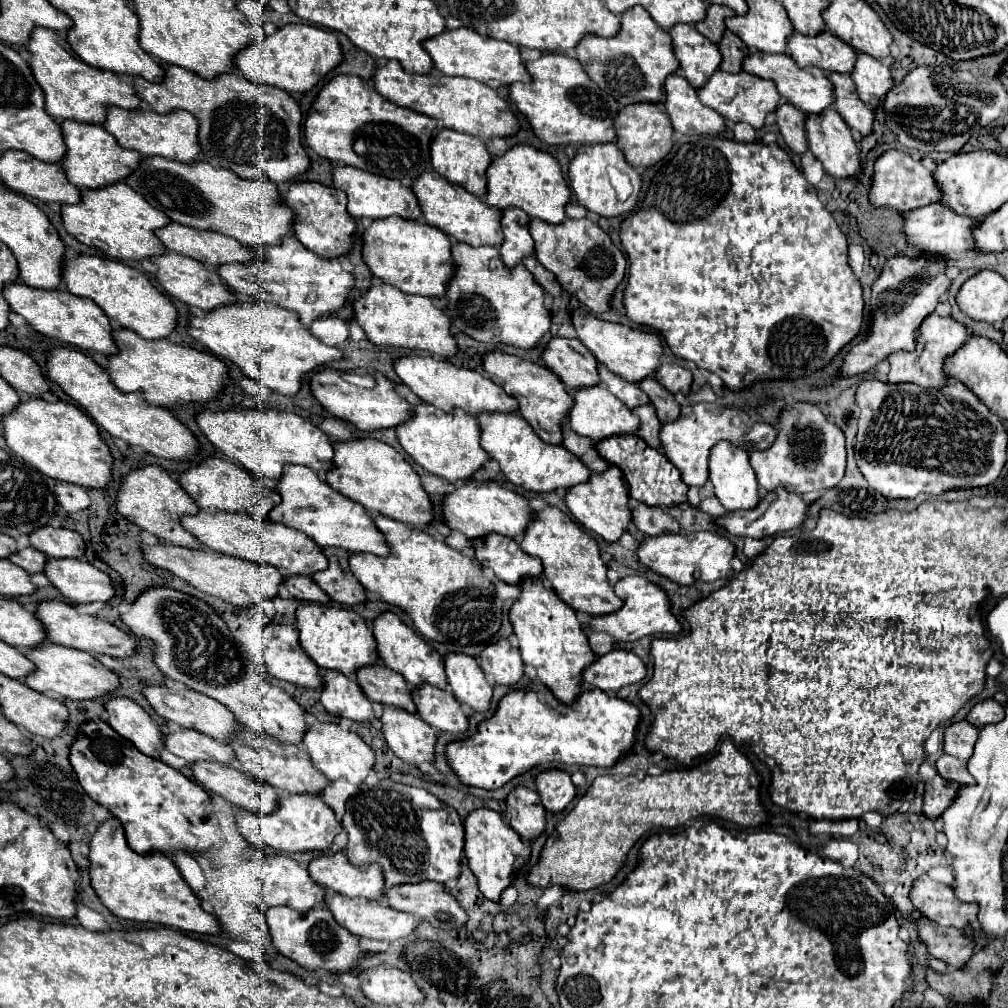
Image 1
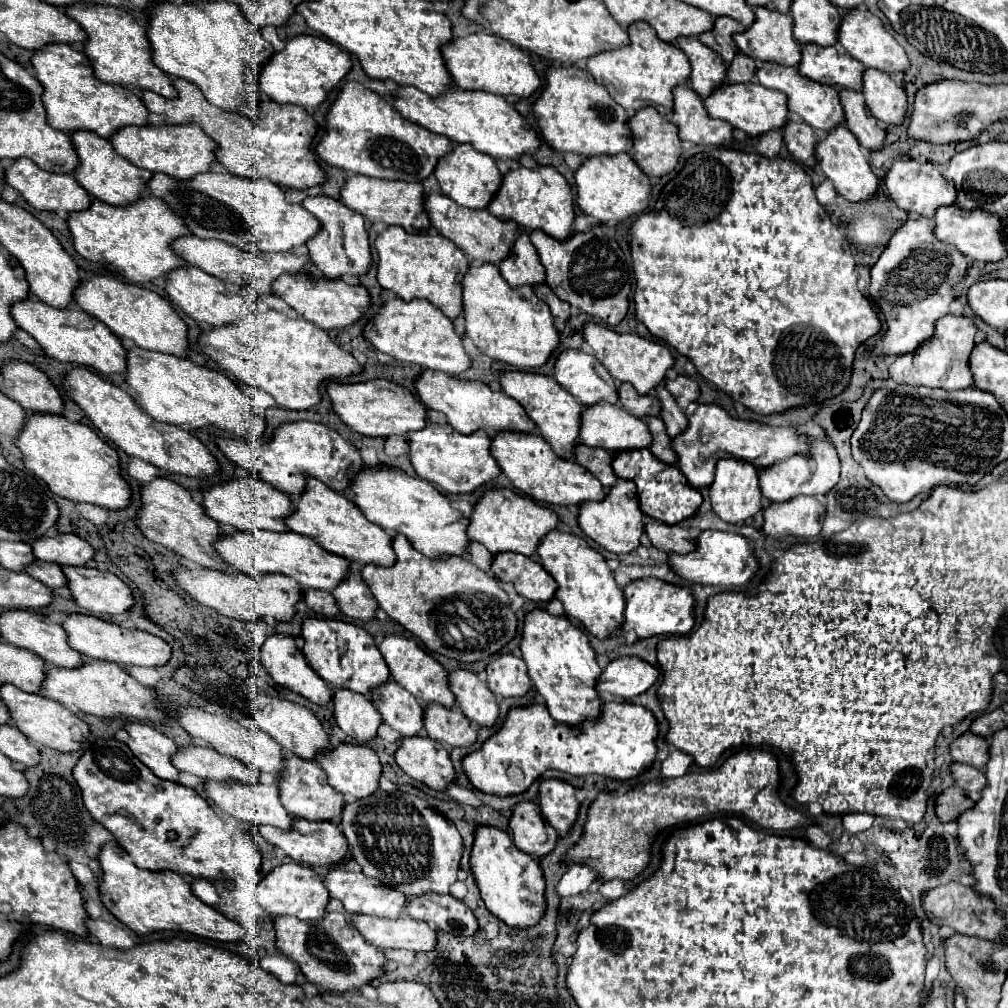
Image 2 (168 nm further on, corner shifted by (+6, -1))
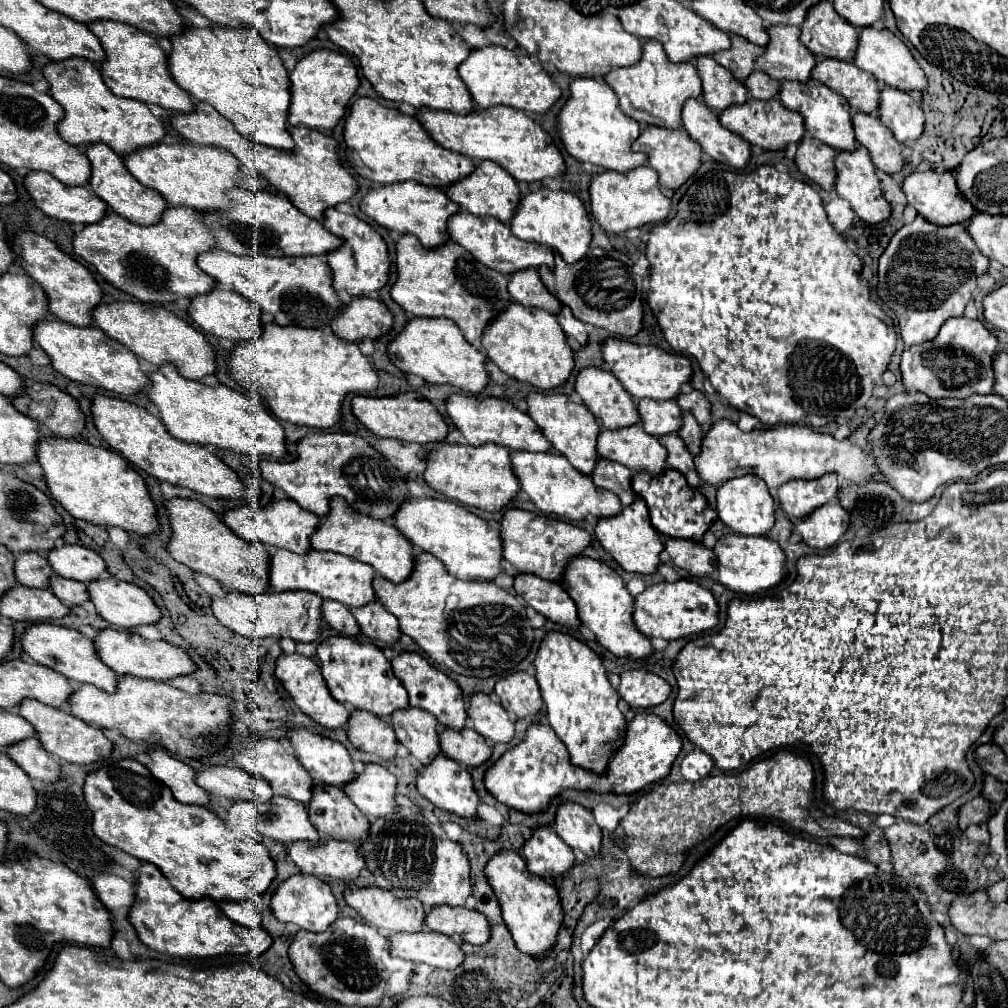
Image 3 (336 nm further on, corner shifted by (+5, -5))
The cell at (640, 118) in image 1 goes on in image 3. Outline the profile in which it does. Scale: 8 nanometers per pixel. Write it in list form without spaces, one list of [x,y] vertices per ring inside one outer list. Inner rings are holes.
[[[649,126],[635,140],[635,148],[639,148],[641,152],[647,152],[649,166],[659,174],[659,184],[669,190],[681,188],[691,176],[695,176],[695,172],[701,166],[701,146],[695,140],[691,140],[683,128],[667,130],[667,128]]]

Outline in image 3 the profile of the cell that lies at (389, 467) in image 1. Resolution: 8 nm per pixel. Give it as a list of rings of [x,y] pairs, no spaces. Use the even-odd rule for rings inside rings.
[[[413,498],[411,504],[403,504],[401,510],[395,514],[395,528],[399,528],[399,532],[407,536],[407,540],[411,540],[419,550],[443,560],[451,576],[473,582],[489,582],[503,572],[503,544],[499,530],[491,530],[483,518],[475,516],[473,512],[455,502]]]

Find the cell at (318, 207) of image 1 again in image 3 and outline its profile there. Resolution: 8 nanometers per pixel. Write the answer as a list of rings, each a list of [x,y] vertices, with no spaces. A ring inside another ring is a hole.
[[[329,208],[325,212],[325,222],[323,224],[327,224],[327,228],[335,236],[345,240],[341,248],[327,254],[327,262],[333,270],[333,288],[337,292],[343,292],[343,294],[351,296],[351,298],[379,292],[387,284],[389,270],[391,270],[391,258],[389,258],[387,244],[381,238],[381,234],[375,232],[367,222],[359,220],[357,216],[343,214],[335,208]]]

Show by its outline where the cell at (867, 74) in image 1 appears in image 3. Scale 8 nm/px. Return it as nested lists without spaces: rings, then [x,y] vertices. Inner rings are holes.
[[[897,88],[881,90],[879,104],[879,120],[893,132],[893,136],[901,142],[915,142],[925,130],[925,116],[921,104],[913,100],[907,92],[899,92]]]

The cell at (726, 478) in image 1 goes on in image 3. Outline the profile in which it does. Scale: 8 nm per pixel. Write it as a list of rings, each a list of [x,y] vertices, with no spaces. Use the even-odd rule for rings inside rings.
[[[757,476],[731,478],[725,484],[721,484],[717,490],[717,514],[719,520],[731,530],[737,530],[737,534],[763,536],[775,524],[775,500],[769,494],[763,480],[759,480]]]

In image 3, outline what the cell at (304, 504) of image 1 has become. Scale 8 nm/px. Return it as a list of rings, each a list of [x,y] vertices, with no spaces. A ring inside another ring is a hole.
[[[343,498],[331,500],[331,510],[327,516],[321,518],[321,526],[311,536],[311,544],[315,550],[335,552],[335,554],[343,554],[343,556],[355,558],[359,562],[365,562],[365,564],[373,566],[379,576],[383,576],[391,582],[407,580],[415,566],[413,544],[405,536],[401,536],[401,532],[393,524],[369,518],[359,512],[355,514],[355,510],[349,508]]]

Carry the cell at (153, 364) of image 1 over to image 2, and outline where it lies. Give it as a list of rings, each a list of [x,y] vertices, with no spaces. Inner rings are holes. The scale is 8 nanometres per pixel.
[[[142,348],[126,350],[126,374],[124,382],[134,392],[136,404],[154,420],[168,424],[188,424],[190,428],[204,428],[214,424],[222,430],[248,436],[248,440],[258,440],[264,432],[264,416],[250,410],[242,390],[224,374],[210,370],[206,366],[194,364],[190,358],[178,358],[172,354],[150,352]]]

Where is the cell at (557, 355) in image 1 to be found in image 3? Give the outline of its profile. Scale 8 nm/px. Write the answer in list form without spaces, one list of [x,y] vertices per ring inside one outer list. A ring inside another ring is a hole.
[[[603,368],[581,370],[575,390],[603,428],[615,430],[641,422],[633,396],[627,394],[621,382]]]

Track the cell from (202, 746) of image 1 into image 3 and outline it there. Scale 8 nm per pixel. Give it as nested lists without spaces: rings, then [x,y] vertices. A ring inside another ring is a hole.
[[[211,766],[197,774],[195,780],[209,794],[217,794],[227,800],[249,800],[249,802],[269,802],[273,790],[263,780],[263,776],[253,776],[239,768],[229,766]]]

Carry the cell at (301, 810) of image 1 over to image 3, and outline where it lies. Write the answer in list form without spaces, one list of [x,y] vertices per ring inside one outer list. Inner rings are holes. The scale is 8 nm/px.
[[[323,838],[315,844],[295,842],[287,844],[287,854],[305,874],[327,876],[345,882],[357,880],[359,872],[365,868],[365,858],[361,856],[357,844],[347,840]]]

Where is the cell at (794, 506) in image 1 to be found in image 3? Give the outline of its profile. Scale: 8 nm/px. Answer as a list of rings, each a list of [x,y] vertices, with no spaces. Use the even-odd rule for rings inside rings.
[[[833,502],[819,508],[815,516],[807,516],[807,520],[795,520],[793,530],[803,536],[803,542],[807,546],[825,550],[831,548],[845,534],[849,524],[849,512],[841,504]]]

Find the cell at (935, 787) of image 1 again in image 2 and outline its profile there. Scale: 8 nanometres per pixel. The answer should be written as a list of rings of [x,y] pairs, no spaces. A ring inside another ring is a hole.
[[[952,786],[946,792],[938,794],[936,802],[934,802],[936,816],[938,816],[940,822],[950,822],[950,820],[958,818],[962,812],[966,812],[972,806],[974,806],[974,802],[958,786]]]

